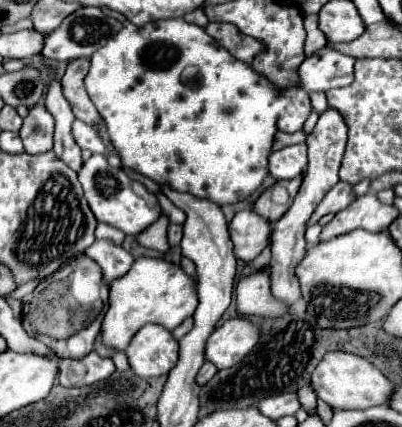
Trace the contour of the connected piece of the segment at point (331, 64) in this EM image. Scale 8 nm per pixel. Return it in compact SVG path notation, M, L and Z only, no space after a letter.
M326 45L318 49L314 55L306 57L298 73L300 81L296 87L308 93L346 87L354 79L354 59Z

